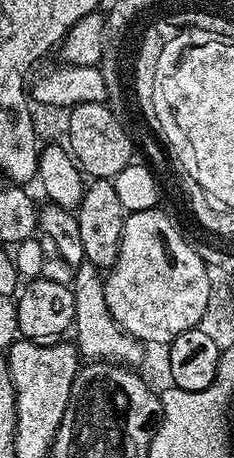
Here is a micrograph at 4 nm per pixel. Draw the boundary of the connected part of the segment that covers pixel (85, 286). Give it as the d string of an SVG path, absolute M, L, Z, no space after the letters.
M84 261L74 269L70 288L75 298L73 332L77 334L75 343L78 353L87 360L95 362L114 362L126 367L137 368L142 362L143 343L133 336L127 336L111 318L107 310L106 290L102 271L89 261Z

